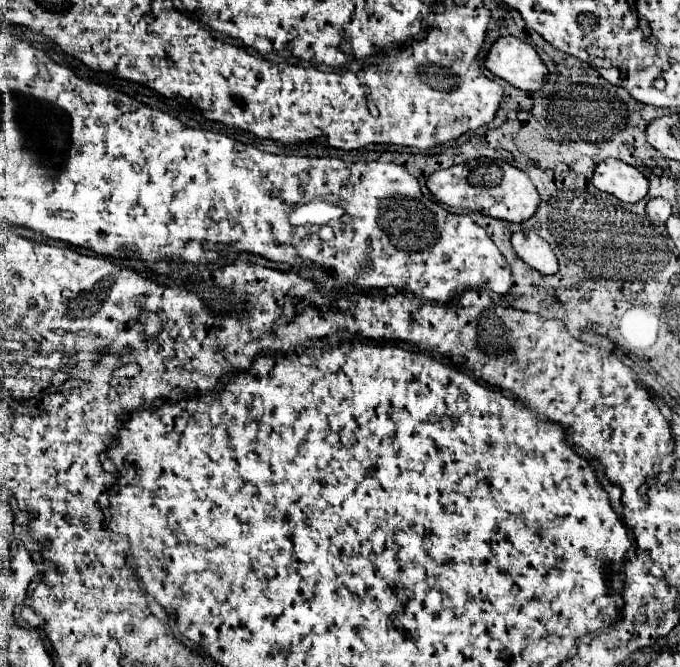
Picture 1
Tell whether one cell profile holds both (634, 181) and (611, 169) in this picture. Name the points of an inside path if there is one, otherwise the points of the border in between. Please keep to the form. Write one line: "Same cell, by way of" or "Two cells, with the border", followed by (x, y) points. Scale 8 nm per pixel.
Same cell, by way of (621, 181)

